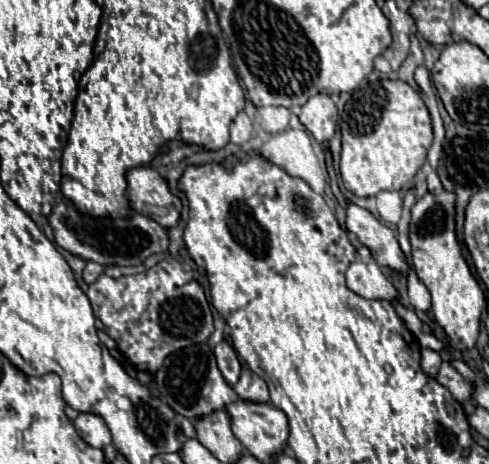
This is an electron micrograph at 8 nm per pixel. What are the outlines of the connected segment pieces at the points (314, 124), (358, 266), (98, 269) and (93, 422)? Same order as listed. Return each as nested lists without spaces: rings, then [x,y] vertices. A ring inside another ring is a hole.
[[[318,93],[310,97],[302,105],[300,121],[314,135],[318,143],[330,141],[336,129],[336,105],[332,97],[326,93]]]
[[[364,245],[358,249],[356,259],[350,263],[350,269],[346,271],[346,285],[364,299],[398,299],[394,285],[384,277],[378,263]]]
[[[86,263],[86,267],[84,267],[84,273],[82,273],[82,279],[90,285],[90,283],[94,283],[100,275],[102,275],[102,271],[104,271],[104,267],[102,265],[98,265],[98,263]]]
[[[80,413],[74,419],[74,427],[78,429],[78,435],[92,447],[106,447],[112,443],[112,435],[104,423],[104,419],[96,413]]]

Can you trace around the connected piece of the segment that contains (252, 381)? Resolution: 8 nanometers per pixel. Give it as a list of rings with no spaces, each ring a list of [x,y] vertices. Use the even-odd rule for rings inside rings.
[[[248,367],[242,369],[240,381],[234,385],[234,391],[236,391],[238,397],[244,399],[244,401],[258,401],[258,403],[270,401],[266,381],[264,381],[262,377],[258,377],[254,371],[250,371]]]

